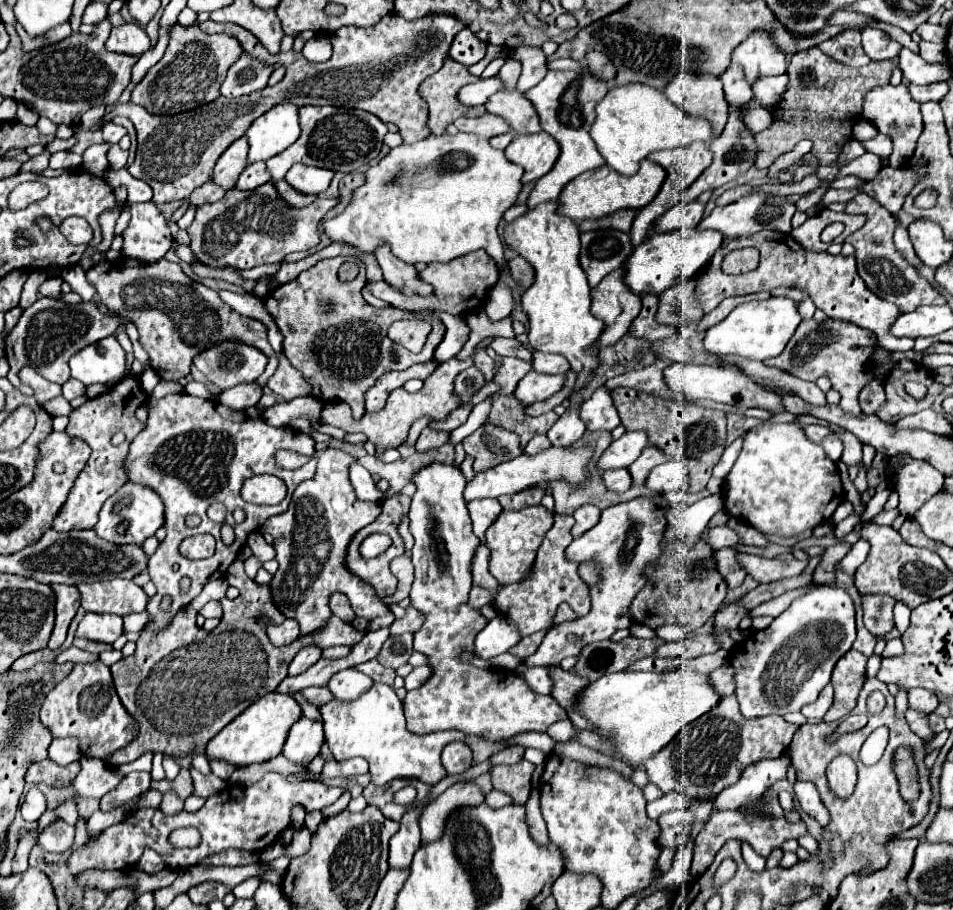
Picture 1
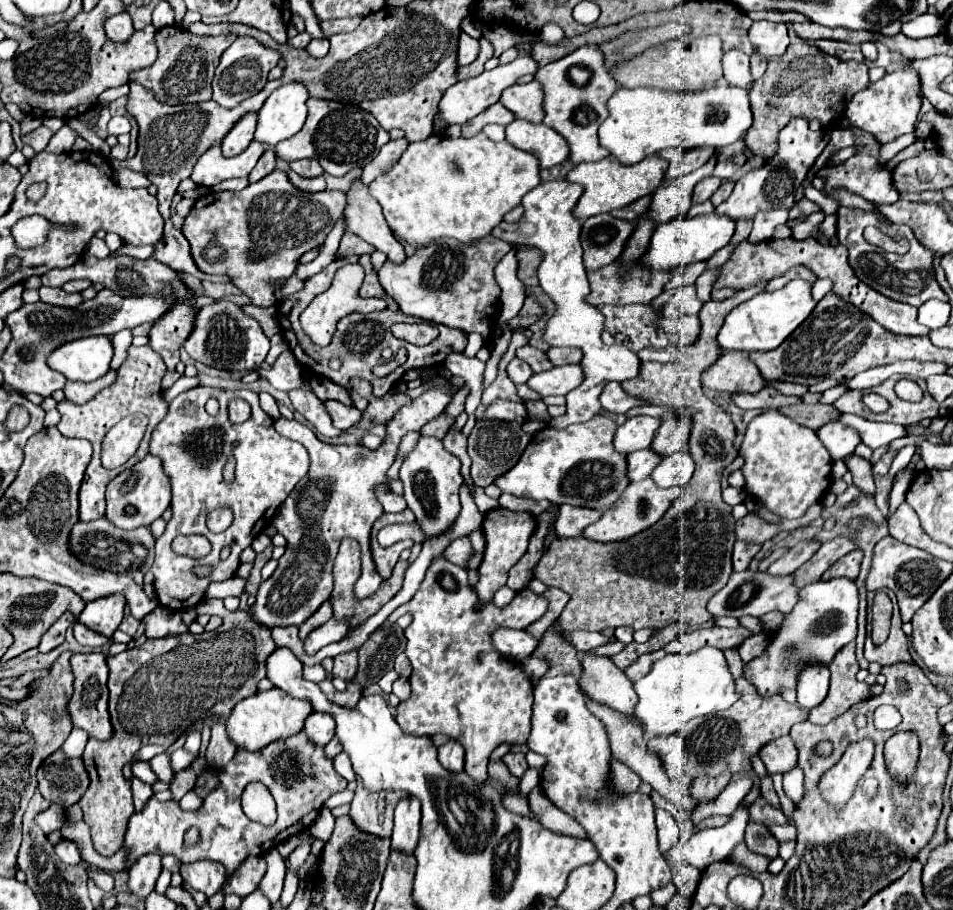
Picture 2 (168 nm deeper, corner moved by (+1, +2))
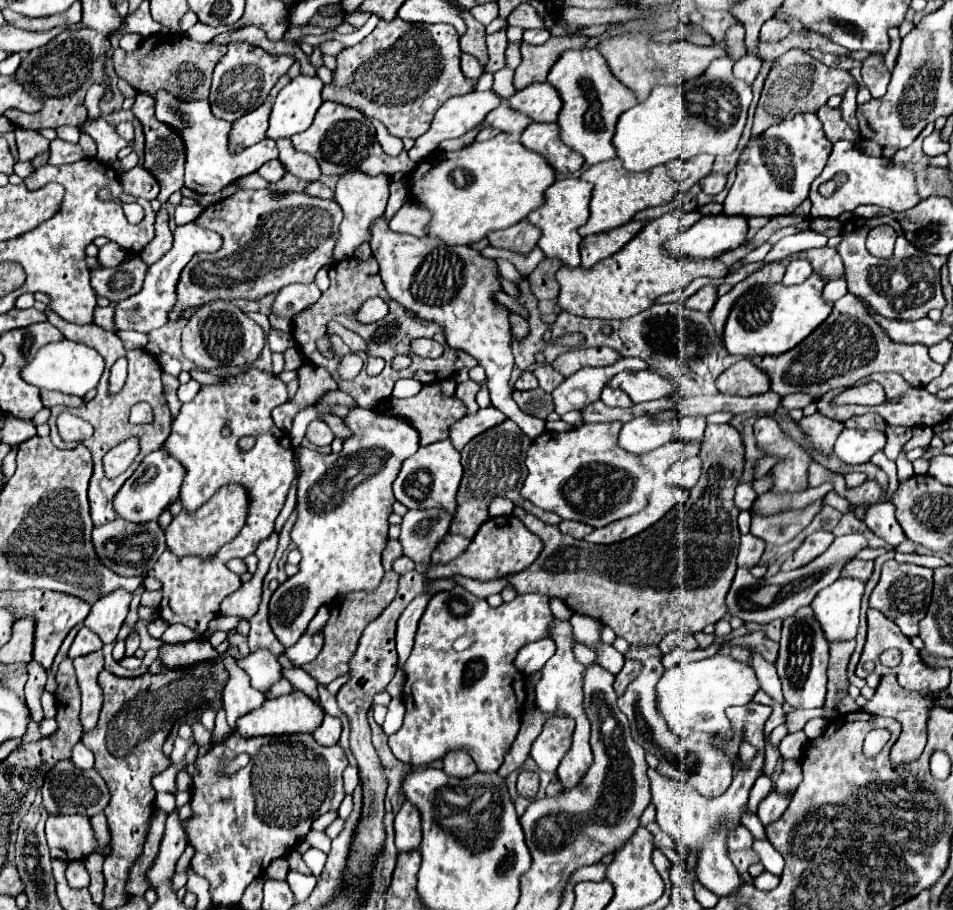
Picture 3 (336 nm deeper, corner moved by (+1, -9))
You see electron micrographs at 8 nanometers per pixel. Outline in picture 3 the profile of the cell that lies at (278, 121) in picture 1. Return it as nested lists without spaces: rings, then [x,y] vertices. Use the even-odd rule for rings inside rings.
[[[317,76],[293,78],[273,102],[267,138],[279,140],[305,132],[311,126],[317,108],[323,104],[321,88],[323,82]]]

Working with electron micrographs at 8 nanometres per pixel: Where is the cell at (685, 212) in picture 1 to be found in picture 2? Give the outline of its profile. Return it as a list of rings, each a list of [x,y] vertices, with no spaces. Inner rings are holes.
[[[711,175],[711,177],[707,177],[707,179],[701,179],[701,183],[695,185],[693,203],[703,203],[703,201],[707,201],[719,185],[721,185],[721,179],[719,179],[719,177],[713,177],[713,175]]]

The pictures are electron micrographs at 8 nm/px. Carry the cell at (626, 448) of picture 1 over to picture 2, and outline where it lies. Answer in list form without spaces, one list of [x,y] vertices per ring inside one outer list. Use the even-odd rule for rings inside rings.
[[[637,415],[627,419],[615,433],[615,449],[623,455],[629,455],[633,451],[649,447],[653,443],[659,425],[661,425],[659,419],[647,415]]]

